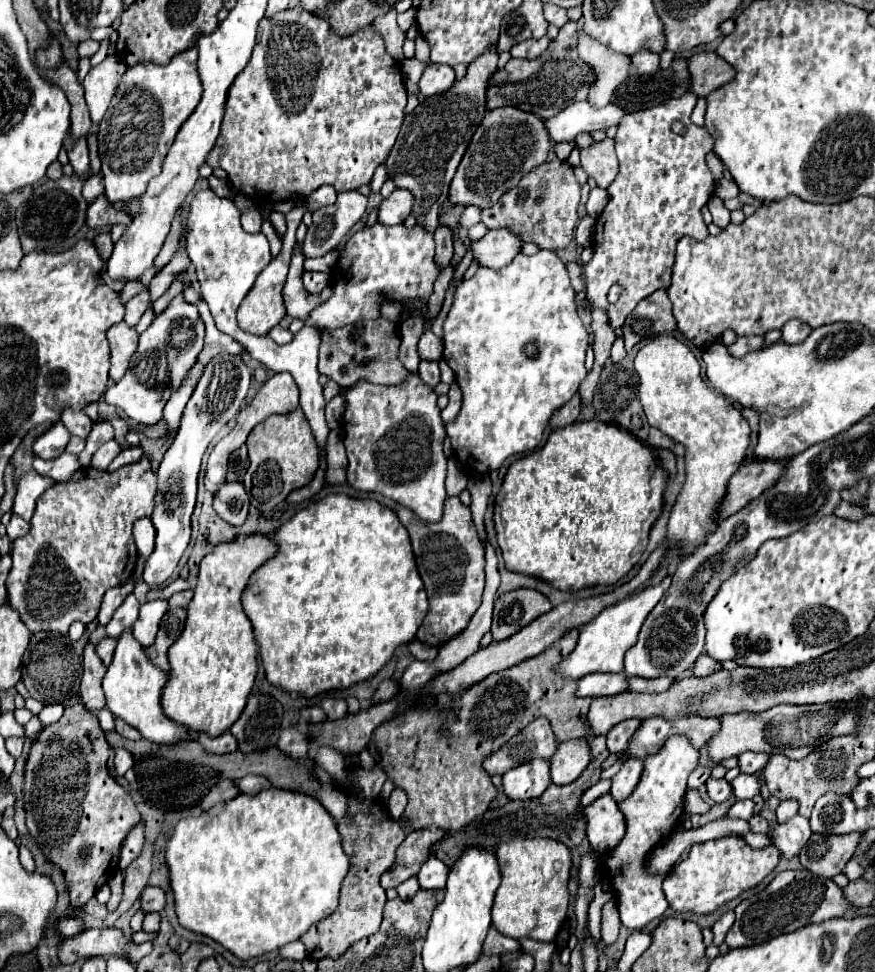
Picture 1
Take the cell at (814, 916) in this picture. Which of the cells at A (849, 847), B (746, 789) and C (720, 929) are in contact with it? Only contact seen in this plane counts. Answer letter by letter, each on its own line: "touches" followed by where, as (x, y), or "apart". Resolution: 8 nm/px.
A: touches (816, 874)
B: apart
C: touches (731, 927)

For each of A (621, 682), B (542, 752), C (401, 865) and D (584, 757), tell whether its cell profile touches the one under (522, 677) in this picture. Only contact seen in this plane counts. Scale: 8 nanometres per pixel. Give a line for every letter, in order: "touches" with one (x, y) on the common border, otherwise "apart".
A: touches (581, 695)
B: touches (517, 734)
C: touches (432, 827)
D: touches (573, 738)

